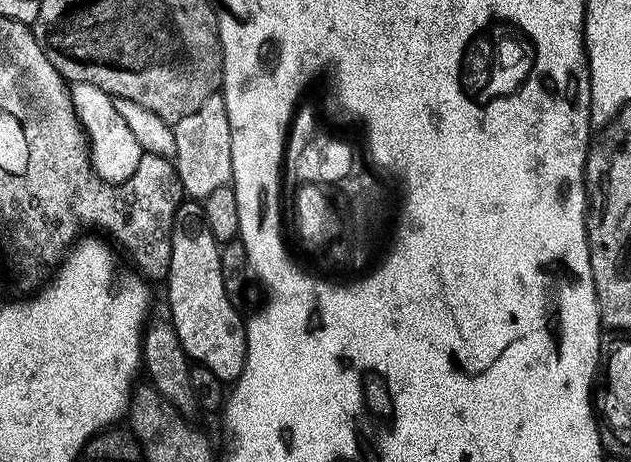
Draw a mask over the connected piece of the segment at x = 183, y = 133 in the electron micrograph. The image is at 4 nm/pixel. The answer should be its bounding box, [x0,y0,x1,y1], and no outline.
[172,94,231,201]

